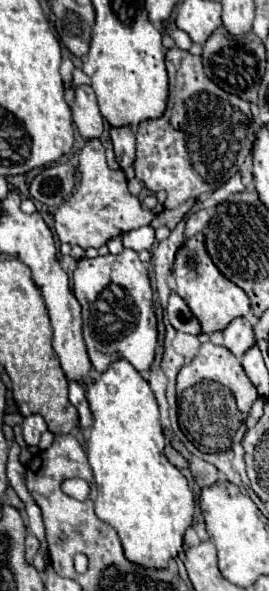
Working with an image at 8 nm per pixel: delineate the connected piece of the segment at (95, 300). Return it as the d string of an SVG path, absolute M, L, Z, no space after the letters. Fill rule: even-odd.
M124 250L120 254L78 260L76 270L72 274L72 292L82 306L84 342L86 342L88 356L90 356L94 370L102 374L114 360L126 358L138 372L148 372L154 362L158 332L156 332L156 316L152 308L152 288L148 280L148 270L140 262L138 254L134 250Z

